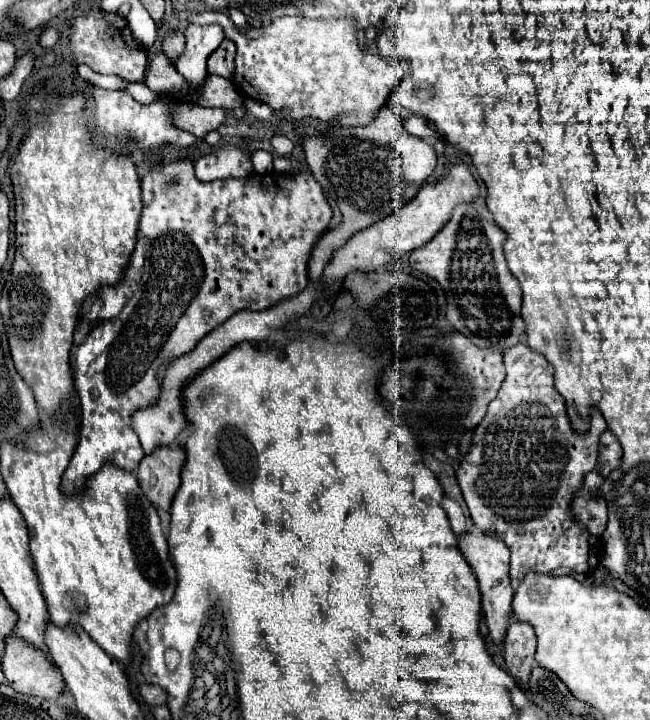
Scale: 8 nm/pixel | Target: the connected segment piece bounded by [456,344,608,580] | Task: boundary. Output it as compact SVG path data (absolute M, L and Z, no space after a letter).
M518 344L504 352L504 366L506 366L506 380L498 396L488 404L486 416L476 426L472 436L472 448L464 456L460 468L456 470L458 484L462 488L464 500L468 504L470 516L478 530L486 536L492 536L494 524L494 538L502 540L510 554L510 578L520 580L528 572L552 572L556 568L570 568L574 572L588 572L590 570L590 552L592 552L592 568L600 558L600 538L594 538L586 528L580 528L576 520L568 520L568 496L580 488L580 480L588 474L598 456L598 438L608 428L604 416L590 408L592 428L586 432L576 432L572 428L566 402L554 390L552 380L552 366L544 360L542 354L534 352L526 344Z

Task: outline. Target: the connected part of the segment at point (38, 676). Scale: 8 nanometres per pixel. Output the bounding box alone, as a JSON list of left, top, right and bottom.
[2,636,62,698]

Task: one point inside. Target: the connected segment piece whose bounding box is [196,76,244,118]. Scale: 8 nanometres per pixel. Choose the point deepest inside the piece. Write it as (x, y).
(219, 93)

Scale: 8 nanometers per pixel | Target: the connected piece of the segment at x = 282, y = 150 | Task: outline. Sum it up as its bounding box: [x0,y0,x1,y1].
[272,136,294,154]

